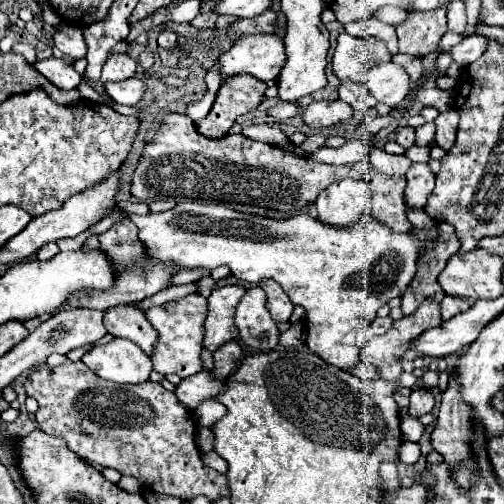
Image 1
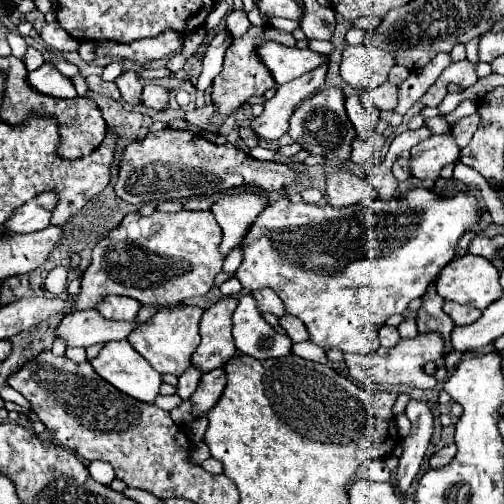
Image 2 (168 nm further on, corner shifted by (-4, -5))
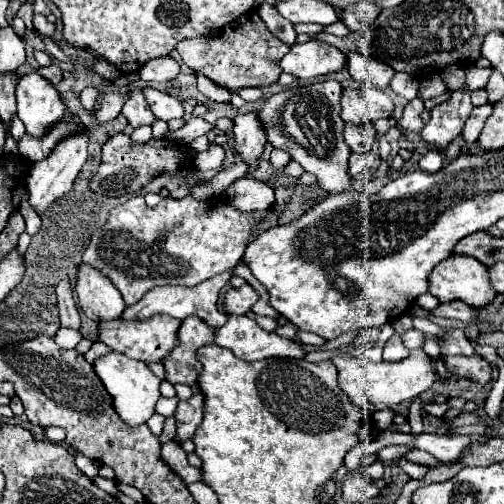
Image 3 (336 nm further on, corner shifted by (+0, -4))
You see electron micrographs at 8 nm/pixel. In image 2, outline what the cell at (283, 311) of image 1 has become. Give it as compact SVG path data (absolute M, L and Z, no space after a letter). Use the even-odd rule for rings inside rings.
M258 289L258 291L252 291L252 297L256 299L256 307L258 311L262 313L272 313L276 317L282 317L286 311L284 311L284 305L280 303L280 297L272 291L272 289Z

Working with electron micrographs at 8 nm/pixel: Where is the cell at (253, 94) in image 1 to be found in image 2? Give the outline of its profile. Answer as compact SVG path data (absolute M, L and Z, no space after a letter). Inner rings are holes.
M252 25L240 39L232 39L232 43L224 55L222 71L214 77L214 83L212 83L212 101L216 105L214 123L222 123L226 119L226 115L240 109L240 105L246 103L250 97L264 95L268 89L276 87L276 81L272 81L272 73L268 71L268 67L264 67L262 59L256 53L258 45L264 41L276 41L276 43L282 43L286 47L296 47L296 39L292 37L292 33L276 29L272 25L262 25L262 27ZM228 69L234 69L234 71L228 75Z

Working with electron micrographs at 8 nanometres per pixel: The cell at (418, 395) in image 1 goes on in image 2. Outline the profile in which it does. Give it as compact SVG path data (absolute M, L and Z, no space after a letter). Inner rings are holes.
M410 401L406 407L406 417L410 419L412 429L404 439L404 453L400 457L396 477L392 479L394 489L400 493L406 493L410 489L432 437L432 413L426 403Z

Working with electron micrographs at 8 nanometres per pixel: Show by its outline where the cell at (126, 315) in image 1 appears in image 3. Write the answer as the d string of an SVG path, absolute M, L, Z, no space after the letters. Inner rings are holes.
M86 264L78 266L78 282L74 292L82 312L94 322L116 320L126 308L122 294L112 286L112 282Z

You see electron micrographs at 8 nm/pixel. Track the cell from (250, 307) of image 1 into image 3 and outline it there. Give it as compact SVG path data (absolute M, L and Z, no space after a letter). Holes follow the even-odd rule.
M228 314L228 320L218 328L214 344L232 350L238 358L254 362L264 358L302 358L304 350L300 344L282 338L274 332L262 330L256 320L248 316Z

